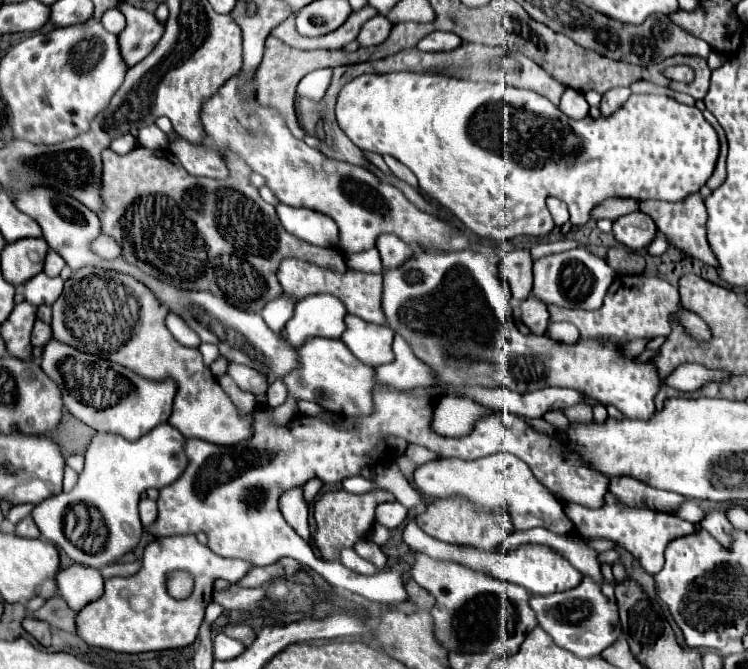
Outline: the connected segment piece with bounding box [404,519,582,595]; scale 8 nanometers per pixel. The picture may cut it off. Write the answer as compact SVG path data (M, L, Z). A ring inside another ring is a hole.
M410 519L406 529L404 529L404 541L410 545L410 549L414 549L418 553L426 553L432 559L454 561L454 563L466 565L466 567L476 569L476 571L486 571L486 573L490 573L490 575L494 575L502 581L522 585L534 595L550 595L550 593L556 593L556 591L574 589L582 581L580 571L576 571L560 553L554 553L546 545L520 545L518 549L514 549L506 555L500 553L500 557L490 557L494 553L478 551L478 549L472 549L472 547L458 547L458 545L450 545L450 543L442 543L442 541L432 539L416 525L414 519Z

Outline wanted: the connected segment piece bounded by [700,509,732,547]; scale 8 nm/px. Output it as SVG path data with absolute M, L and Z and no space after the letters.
M714 509L714 511L706 513L704 519L702 519L702 523L700 523L700 527L706 529L706 531L710 531L710 533L712 533L712 535L722 543L722 545L728 547L728 545L732 543L732 537L730 537L732 525L730 525L730 521L726 519L724 511Z

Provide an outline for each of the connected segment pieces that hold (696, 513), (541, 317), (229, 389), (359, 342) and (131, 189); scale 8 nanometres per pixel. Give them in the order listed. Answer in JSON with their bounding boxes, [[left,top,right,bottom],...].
[[674,501,704,523],[520,295,550,335],[218,375,256,415],[342,315,394,367],[100,147,346,311]]

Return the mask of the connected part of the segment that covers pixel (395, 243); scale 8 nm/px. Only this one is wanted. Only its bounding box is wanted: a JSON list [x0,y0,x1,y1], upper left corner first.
[376,233,412,269]

